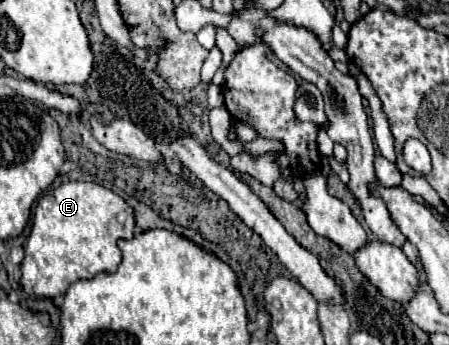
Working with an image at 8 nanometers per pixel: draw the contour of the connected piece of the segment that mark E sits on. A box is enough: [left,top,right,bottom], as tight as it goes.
[22,182,134,298]

